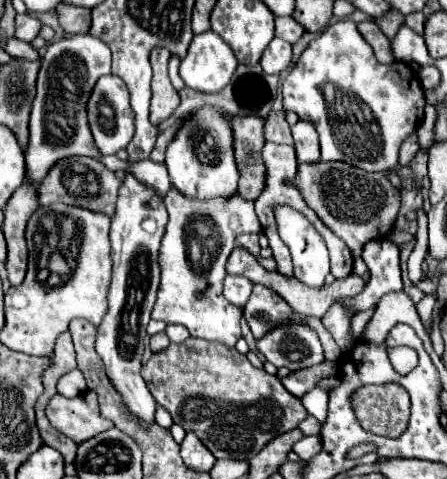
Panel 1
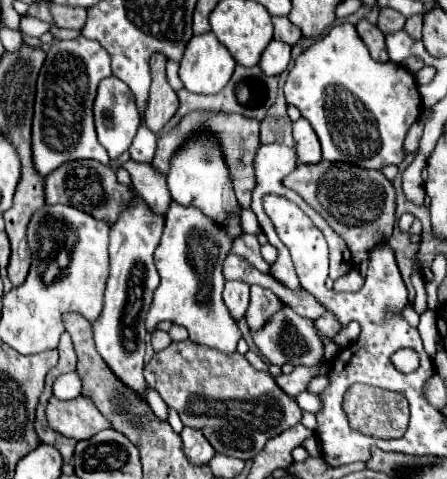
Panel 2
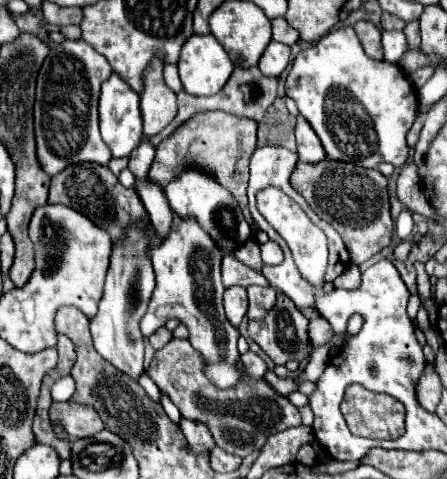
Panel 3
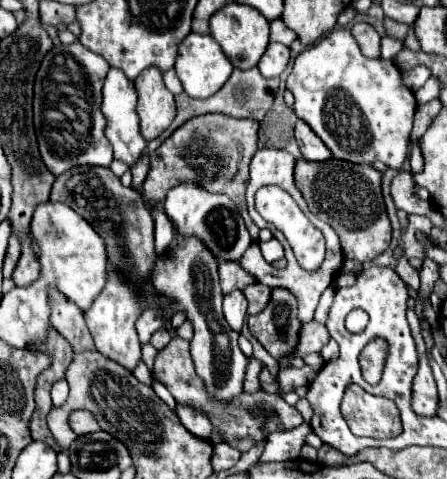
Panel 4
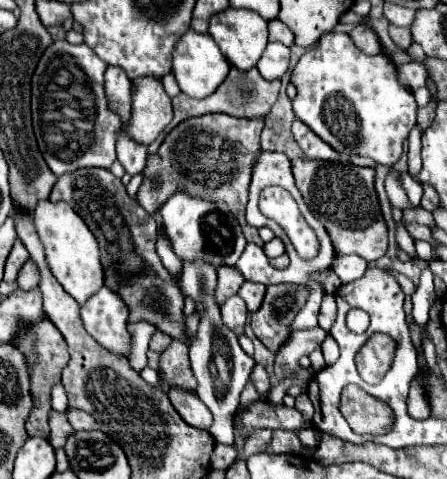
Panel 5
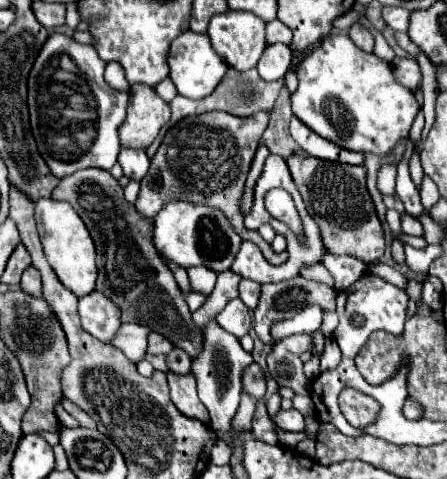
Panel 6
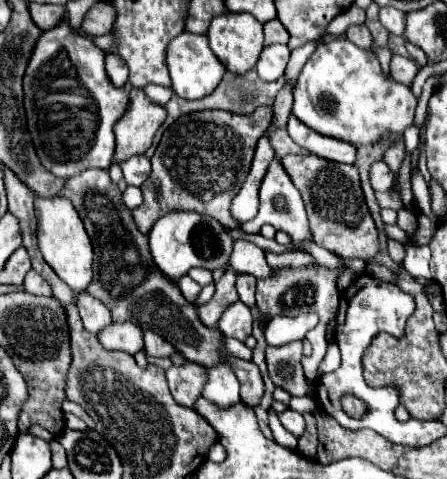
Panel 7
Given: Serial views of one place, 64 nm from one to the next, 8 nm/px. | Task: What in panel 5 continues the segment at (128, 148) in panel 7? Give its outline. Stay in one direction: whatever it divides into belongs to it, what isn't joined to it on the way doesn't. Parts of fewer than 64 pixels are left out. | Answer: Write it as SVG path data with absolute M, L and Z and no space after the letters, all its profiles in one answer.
M156 76L136 78L132 96L132 120L128 134L140 144L152 144L172 122L172 100Z

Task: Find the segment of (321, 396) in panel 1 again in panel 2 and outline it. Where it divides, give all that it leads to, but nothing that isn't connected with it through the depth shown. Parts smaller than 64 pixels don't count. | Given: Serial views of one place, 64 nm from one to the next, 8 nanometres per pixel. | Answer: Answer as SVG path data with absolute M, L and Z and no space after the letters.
M302 392L300 396L296 396L296 402L300 404L302 410L308 410L312 414L318 414L318 410L322 408L320 394L314 394L314 392Z

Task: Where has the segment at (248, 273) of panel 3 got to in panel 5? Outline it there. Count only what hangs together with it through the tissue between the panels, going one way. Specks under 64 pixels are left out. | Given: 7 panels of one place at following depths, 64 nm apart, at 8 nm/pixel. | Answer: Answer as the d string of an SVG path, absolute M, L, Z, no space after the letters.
M220 266L216 300L220 300L220 304L222 304L228 296L234 296L242 284L244 284L244 276L240 276L240 272L234 266Z

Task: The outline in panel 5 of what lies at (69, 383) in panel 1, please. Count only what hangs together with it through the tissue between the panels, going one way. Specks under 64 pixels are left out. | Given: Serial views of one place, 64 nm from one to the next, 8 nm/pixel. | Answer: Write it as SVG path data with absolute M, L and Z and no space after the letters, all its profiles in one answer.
M61 382L56 383L51 391L51 406L58 412L64 412L68 408L68 400L66 400L66 392Z

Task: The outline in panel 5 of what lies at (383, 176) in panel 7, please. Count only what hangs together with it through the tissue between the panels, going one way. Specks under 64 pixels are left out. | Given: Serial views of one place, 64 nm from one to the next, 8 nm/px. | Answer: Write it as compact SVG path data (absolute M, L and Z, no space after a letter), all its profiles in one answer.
M390 172L388 178L386 178L386 192L388 192L388 198L392 202L394 208L400 208L400 210L408 210L408 208L414 208L408 200L408 194L406 190L402 188L400 184L400 174L398 172Z

